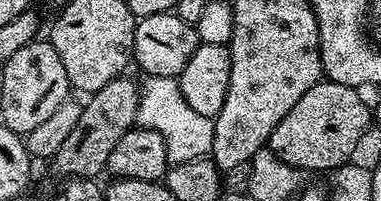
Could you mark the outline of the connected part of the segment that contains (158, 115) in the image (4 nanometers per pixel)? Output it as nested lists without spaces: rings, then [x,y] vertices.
[[[146,75],[140,81],[140,96],[136,123],[147,130],[155,130],[155,134],[163,134],[163,142],[167,142],[167,158],[170,165],[182,164],[188,160],[200,160],[208,157],[213,151],[213,120],[210,117],[191,110],[187,98],[183,98],[180,83],[174,77],[153,77]]]

